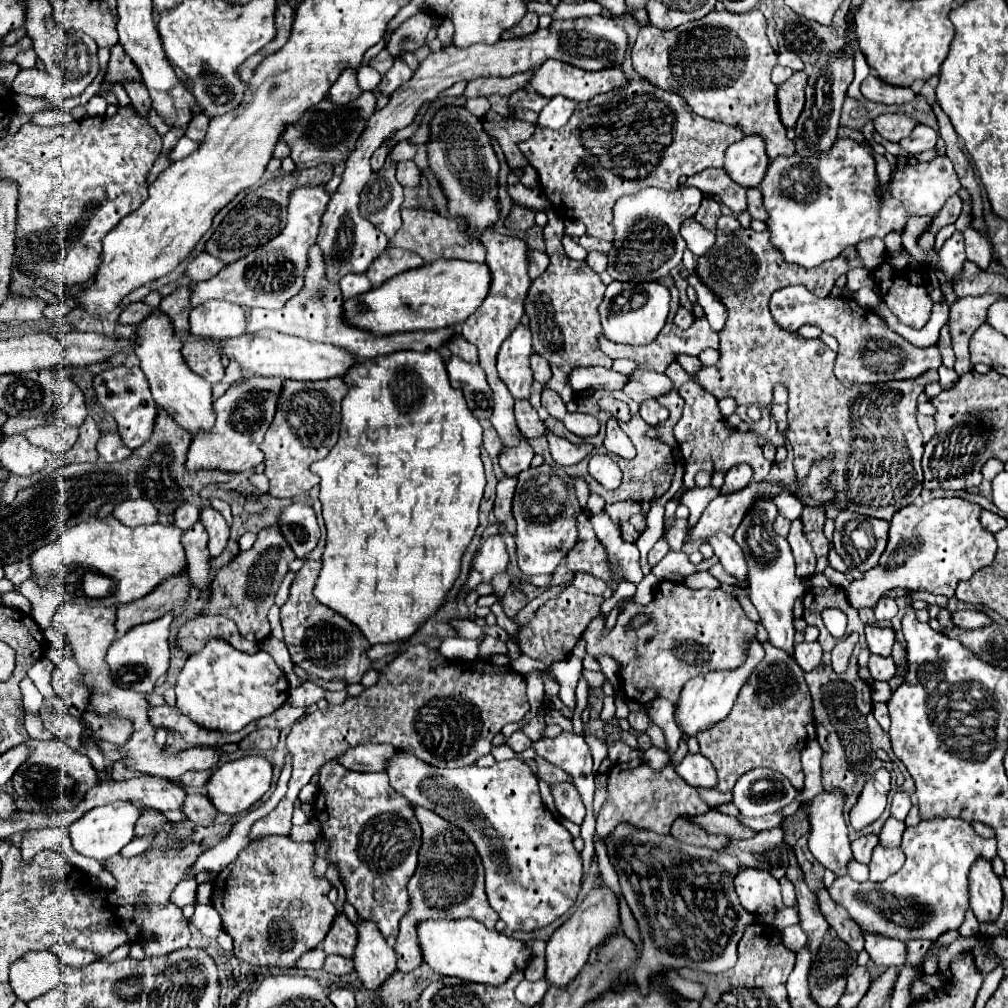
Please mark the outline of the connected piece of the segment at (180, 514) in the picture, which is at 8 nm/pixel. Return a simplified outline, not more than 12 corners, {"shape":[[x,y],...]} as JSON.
{"shape":[[185,503],[173,513],[173,525],[187,531],[199,521],[199,507]]}

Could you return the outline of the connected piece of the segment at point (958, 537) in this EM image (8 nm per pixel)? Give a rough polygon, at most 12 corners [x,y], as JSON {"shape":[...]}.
{"shape":[[961,497],[899,509],[853,609],[903,587],[953,597],[997,541]]}

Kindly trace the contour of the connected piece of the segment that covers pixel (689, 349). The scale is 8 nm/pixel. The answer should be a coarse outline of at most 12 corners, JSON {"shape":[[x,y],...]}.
{"shape":[[707,319],[687,331],[667,323],[651,345],[623,345],[599,337],[611,359],[633,359],[641,369],[663,373],[679,355],[719,349]]}

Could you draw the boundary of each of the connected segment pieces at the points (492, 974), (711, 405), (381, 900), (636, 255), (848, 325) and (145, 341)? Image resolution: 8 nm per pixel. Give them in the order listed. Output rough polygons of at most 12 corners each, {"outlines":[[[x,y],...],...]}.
{"outlines":[[[475,919],[417,923],[439,975],[501,985],[525,969],[523,941]],[[697,381],[681,389],[683,489],[699,471],[747,463],[765,481],[759,433],[739,431]],[[319,771],[347,901],[397,935],[421,825],[385,773]],[[703,193],[617,199],[607,273],[655,281],[683,257],[681,221]],[[775,291],[777,325],[839,341],[845,385],[913,379],[941,365],[849,297]],[[157,313],[135,355],[157,407],[179,427],[209,431],[211,385],[185,365],[183,343]]]}

